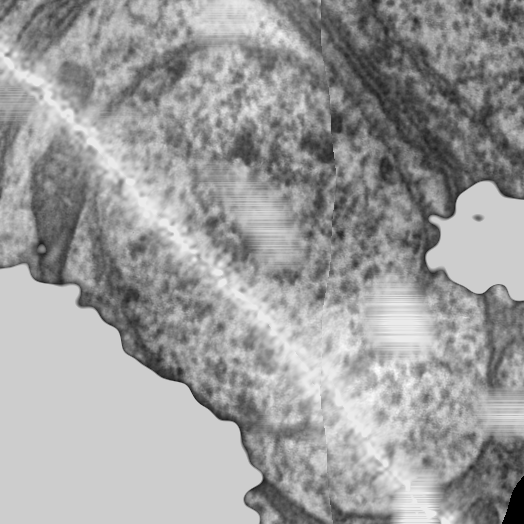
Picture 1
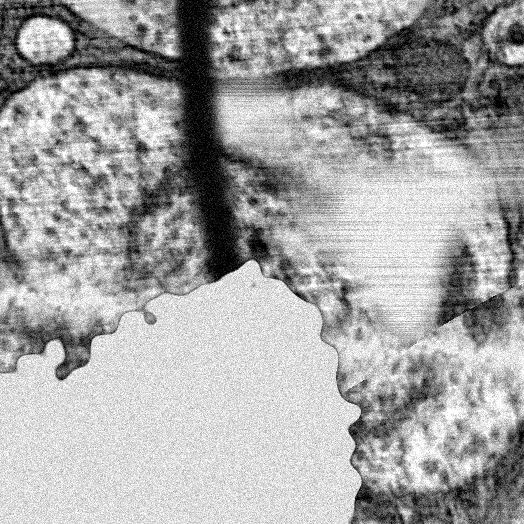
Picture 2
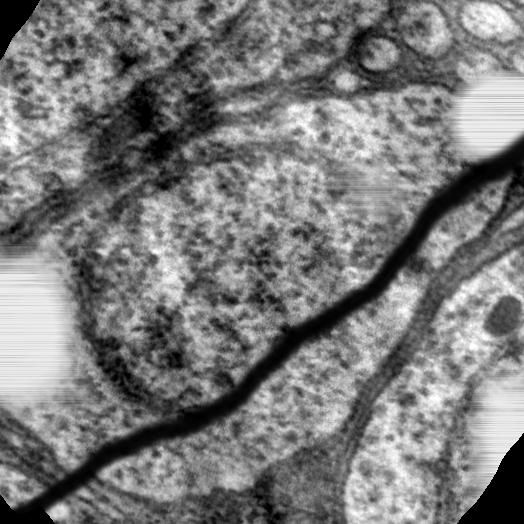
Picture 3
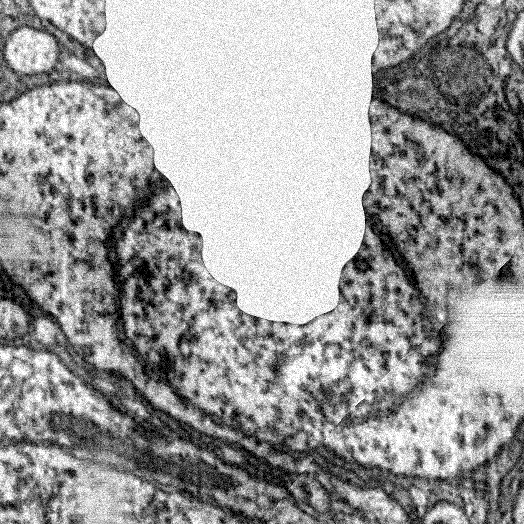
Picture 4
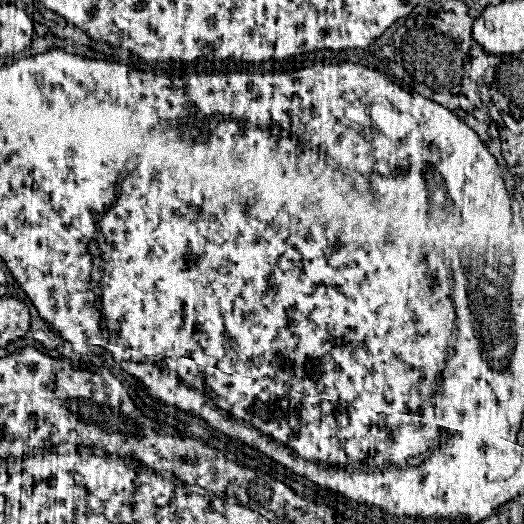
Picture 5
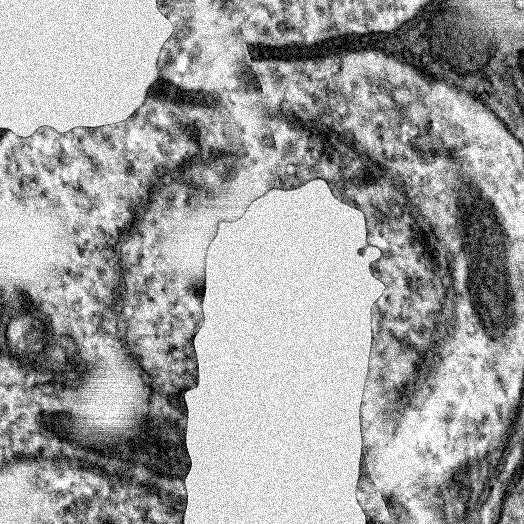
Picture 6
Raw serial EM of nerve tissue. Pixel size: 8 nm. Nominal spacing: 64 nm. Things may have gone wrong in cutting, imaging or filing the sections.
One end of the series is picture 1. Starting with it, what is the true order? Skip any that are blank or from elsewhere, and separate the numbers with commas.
1, 5, 6, 2, 4, 3

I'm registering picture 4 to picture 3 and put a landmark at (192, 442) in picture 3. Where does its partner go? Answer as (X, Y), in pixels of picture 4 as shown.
(447, 209)

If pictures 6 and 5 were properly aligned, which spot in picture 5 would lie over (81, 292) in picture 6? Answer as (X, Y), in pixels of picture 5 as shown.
(67, 268)

